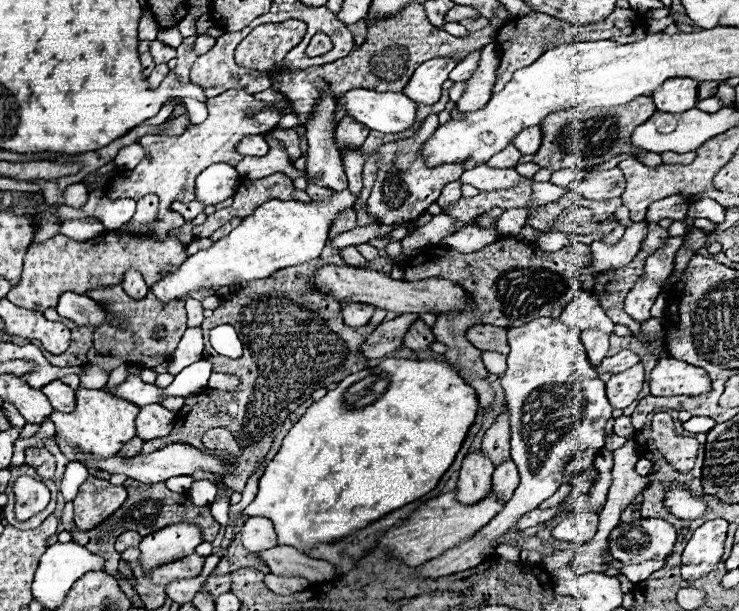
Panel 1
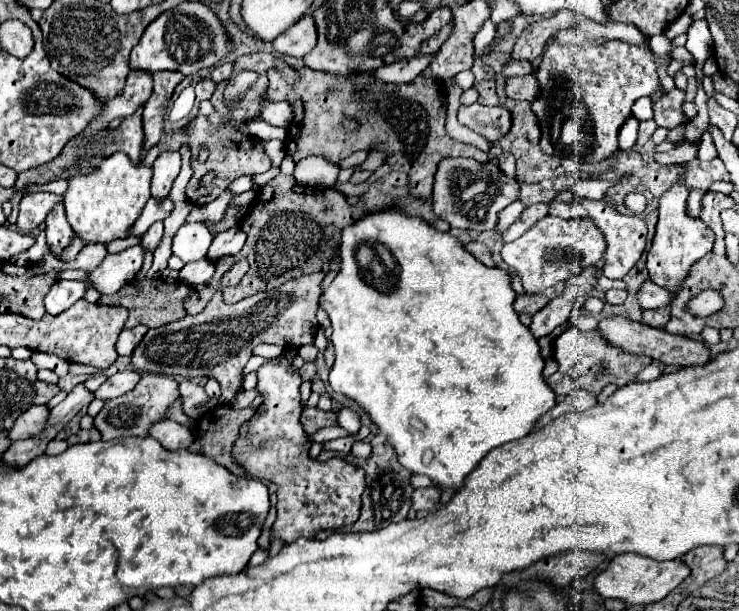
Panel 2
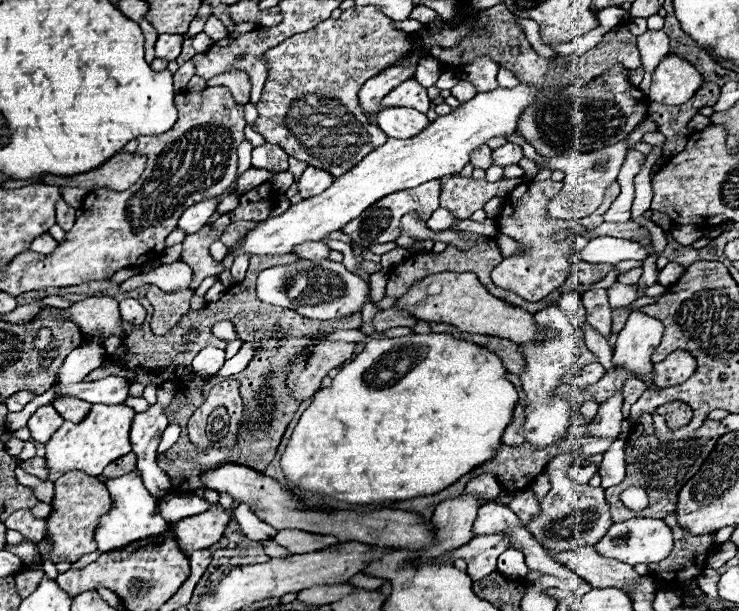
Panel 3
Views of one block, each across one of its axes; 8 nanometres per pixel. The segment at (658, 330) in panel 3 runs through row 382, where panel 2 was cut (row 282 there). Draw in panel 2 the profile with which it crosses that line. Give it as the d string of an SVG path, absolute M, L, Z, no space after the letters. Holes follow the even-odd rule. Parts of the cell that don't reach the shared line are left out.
M648 280L640 292L638 292L638 302L644 310L648 308L662 308L662 306L670 306L674 300L672 294L668 294L668 290L664 290L662 286L656 286L652 280Z

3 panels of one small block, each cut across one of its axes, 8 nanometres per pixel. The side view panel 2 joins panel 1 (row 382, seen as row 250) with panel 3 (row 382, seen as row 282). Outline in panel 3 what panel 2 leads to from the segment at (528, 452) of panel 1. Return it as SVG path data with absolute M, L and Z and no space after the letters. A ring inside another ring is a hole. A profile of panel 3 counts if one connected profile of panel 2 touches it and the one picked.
M554 304L548 306L544 310L538 310L534 314L536 322L540 326L546 326L550 330L554 330L558 336L546 344L528 344L522 346L522 352L526 354L528 366L526 372L520 374L522 380L522 388L526 392L526 422L524 422L524 434L526 434L526 442L532 442L534 448L544 448L548 444L558 442L560 438L564 438L566 428L568 428L568 416L570 416L570 404L566 400L554 398L556 386L560 382L562 376L570 374L572 368L576 366L576 356L578 356L578 344L576 344L576 328L570 324L570 320L566 318L566 314Z

